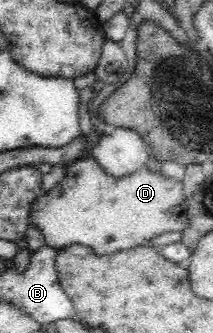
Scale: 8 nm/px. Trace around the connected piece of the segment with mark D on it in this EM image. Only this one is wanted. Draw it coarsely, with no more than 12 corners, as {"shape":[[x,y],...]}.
{"shape":[[92,158],[30,204],[45,245],[97,256],[189,226],[181,180]]}

